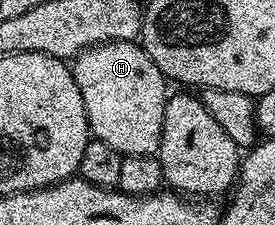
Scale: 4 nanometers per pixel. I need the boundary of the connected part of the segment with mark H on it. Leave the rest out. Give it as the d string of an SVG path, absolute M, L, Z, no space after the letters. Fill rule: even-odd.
M107 41L101 45L91 45L84 52L74 58L74 64L71 66L74 75L74 83L78 83L78 91L82 91L82 103L86 107L86 119L91 136L102 143L110 143L110 147L114 147L114 151L118 151L121 155L129 157L130 155L156 155L160 152L160 140L162 139L162 123L164 122L164 102L168 100L169 90L164 90L166 86L166 78L162 71L158 71L158 67L154 67L154 59L150 59L150 55L146 55L146 51L136 41Z

